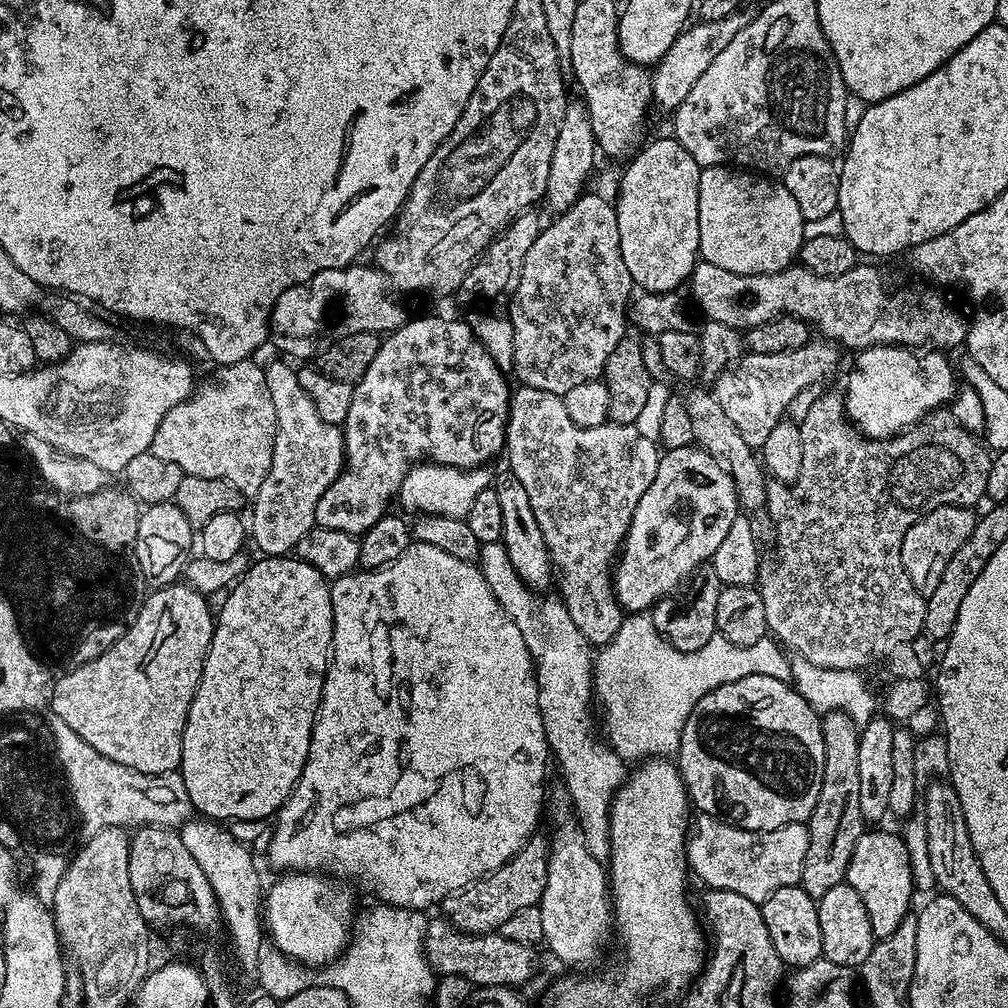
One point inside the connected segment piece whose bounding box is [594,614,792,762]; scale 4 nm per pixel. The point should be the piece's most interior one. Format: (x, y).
(648, 689)

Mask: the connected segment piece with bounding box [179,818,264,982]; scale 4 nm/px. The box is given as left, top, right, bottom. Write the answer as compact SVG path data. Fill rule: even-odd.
M191 818L181 826L179 834L186 850L193 855L198 866L206 874L212 889L216 892L224 927L226 926L234 944L234 956L243 976L254 982L260 977L259 966L263 949L262 897L264 886L260 884L256 864L247 848L236 840L238 838L230 830L229 833L223 828L225 827L217 821L207 818Z

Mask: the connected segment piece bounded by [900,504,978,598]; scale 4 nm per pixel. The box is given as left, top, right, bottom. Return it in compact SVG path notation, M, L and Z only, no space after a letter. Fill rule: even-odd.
M943 504L934 510L930 510L921 520L914 522L910 530L906 530L906 538L902 538L900 547L900 557L902 564L908 574L910 582L914 582L924 597L934 594L934 589L938 587L938 581L946 571L946 566L950 563L950 558L954 558L958 546L970 538L974 530L978 516L971 507L959 504Z

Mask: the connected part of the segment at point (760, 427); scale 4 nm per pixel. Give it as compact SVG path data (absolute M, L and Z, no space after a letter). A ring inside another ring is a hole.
M823 338L809 339L808 345L799 348L797 352L783 352L782 354L754 354L748 352L739 357L733 368L728 368L716 380L714 391L718 402L722 402L722 410L730 417L730 422L738 426L742 438L753 450L763 449L766 438L770 438L770 433L774 431L774 426L778 426L780 420L785 419L790 402L797 397L800 390L804 390L812 385L819 385L823 376L828 376L836 368L836 363L842 355L841 349L830 340Z

